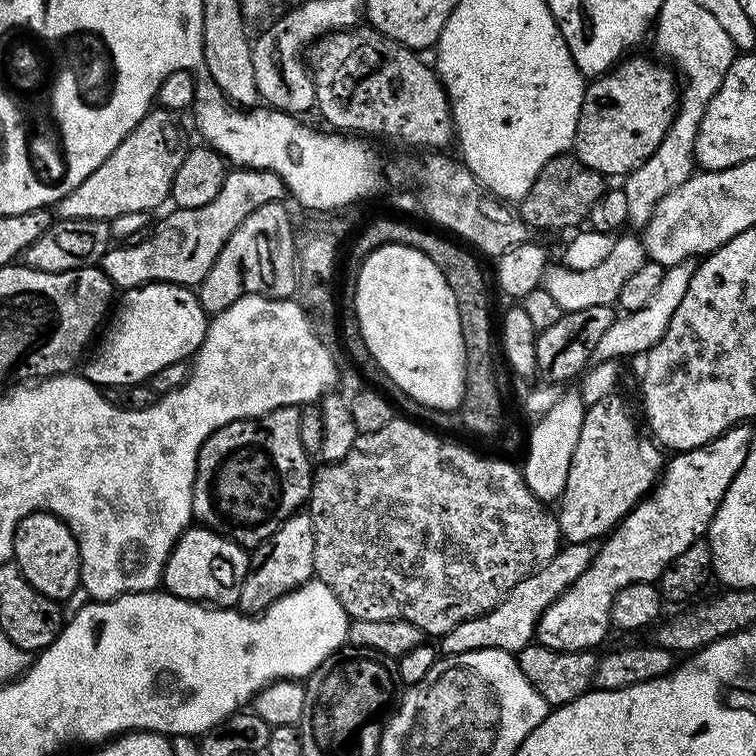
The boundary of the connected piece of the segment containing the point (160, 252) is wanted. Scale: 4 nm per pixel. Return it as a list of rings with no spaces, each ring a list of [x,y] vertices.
[[[233,167],[226,174],[222,182],[222,190],[218,190],[217,196],[206,202],[206,206],[194,206],[193,208],[173,207],[172,212],[168,212],[160,221],[149,231],[148,237],[138,245],[112,246],[108,252],[100,259],[99,267],[103,268],[104,273],[110,278],[113,289],[127,290],[137,288],[143,284],[182,284],[185,286],[199,286],[210,274],[210,266],[214,266],[214,258],[222,254],[222,246],[230,242],[230,234],[258,210],[258,206],[267,204],[278,204],[285,199],[286,189],[282,178],[273,172],[263,172],[261,168],[241,168]]]

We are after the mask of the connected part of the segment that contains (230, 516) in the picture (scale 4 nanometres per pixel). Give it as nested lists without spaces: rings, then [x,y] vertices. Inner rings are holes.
[[[293,406],[291,408],[276,408],[265,416],[255,416],[253,420],[235,420],[229,424],[223,424],[206,442],[202,442],[202,450],[198,454],[196,463],[196,477],[194,478],[194,494],[192,495],[192,518],[197,525],[205,528],[211,528],[212,531],[220,533],[222,536],[228,536],[235,544],[240,544],[245,550],[251,550],[258,547],[266,538],[273,536],[296,512],[301,511],[308,503],[308,496],[312,492],[312,482],[314,479],[314,464],[311,464],[310,454],[302,446],[302,438],[298,435],[298,418],[300,417],[300,408]]]

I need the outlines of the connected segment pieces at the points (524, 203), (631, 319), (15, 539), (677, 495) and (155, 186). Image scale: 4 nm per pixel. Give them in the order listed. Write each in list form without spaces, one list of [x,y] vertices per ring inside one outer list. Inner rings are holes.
[[[575,154],[555,156],[546,162],[546,166],[542,166],[542,170],[538,170],[538,178],[534,178],[534,186],[530,186],[523,200],[519,201],[518,211],[520,217],[533,229],[575,229],[587,221],[591,207],[602,198],[605,191],[605,177],[590,170],[590,166],[583,164]]]
[[[684,260],[672,268],[665,268],[662,286],[658,286],[658,294],[654,294],[654,298],[650,298],[650,302],[646,302],[642,310],[617,315],[610,330],[606,330],[598,346],[594,346],[592,360],[596,362],[620,360],[625,358],[624,356],[638,355],[639,357],[641,354],[647,354],[660,341],[662,334],[666,334],[670,326],[670,318],[674,318],[674,310],[678,310],[682,298],[686,295],[686,286],[690,286],[696,267],[692,260]]]
[[[35,512],[18,522],[12,535],[12,560],[22,578],[46,594],[46,598],[67,602],[80,588],[80,551],[74,534],[65,520],[49,512]]]
[[[747,423],[737,424],[735,428],[724,432],[708,444],[703,444],[701,448],[691,448],[688,452],[675,453],[667,461],[655,491],[645,496],[612,529],[607,539],[596,548],[596,556],[586,570],[586,574],[582,574],[582,578],[578,578],[578,582],[574,582],[574,586],[567,588],[550,605],[546,614],[542,614],[536,627],[536,640],[539,644],[559,652],[587,652],[599,649],[599,644],[607,638],[612,628],[610,606],[614,606],[614,594],[618,594],[618,590],[634,582],[650,584],[659,581],[662,570],[670,566],[670,561],[678,558],[678,554],[682,554],[686,546],[690,546],[707,533],[726,490],[730,490],[730,482],[734,482],[734,474],[738,474],[738,470],[742,470],[742,462],[746,462],[748,447],[754,438],[754,432],[751,432],[748,427]]]
[[[167,108],[149,110],[140,119],[138,126],[130,130],[128,137],[112,153],[94,174],[90,174],[70,194],[58,201],[59,219],[62,220],[106,220],[118,218],[118,214],[131,212],[151,213],[152,208],[167,201],[172,195],[174,174],[182,166],[186,151],[184,132],[175,115]]]

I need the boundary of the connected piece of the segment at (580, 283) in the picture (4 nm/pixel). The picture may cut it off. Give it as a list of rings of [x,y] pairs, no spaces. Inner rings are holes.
[[[624,236],[617,239],[610,250],[610,258],[606,262],[601,262],[599,266],[593,266],[590,270],[574,270],[563,266],[549,267],[545,271],[542,287],[550,290],[551,296],[562,306],[565,312],[574,310],[586,310],[590,306],[615,305],[618,294],[622,294],[622,286],[626,283],[626,278],[634,274],[646,259],[643,243],[632,236]]]

